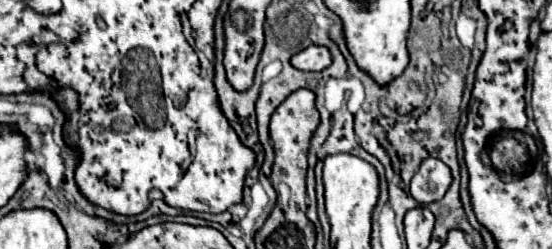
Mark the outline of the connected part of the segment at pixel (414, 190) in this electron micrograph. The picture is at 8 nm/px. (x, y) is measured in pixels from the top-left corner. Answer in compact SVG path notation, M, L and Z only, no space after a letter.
M435 158L423 160L419 172L411 180L411 196L421 205L440 200L451 184L451 170Z

